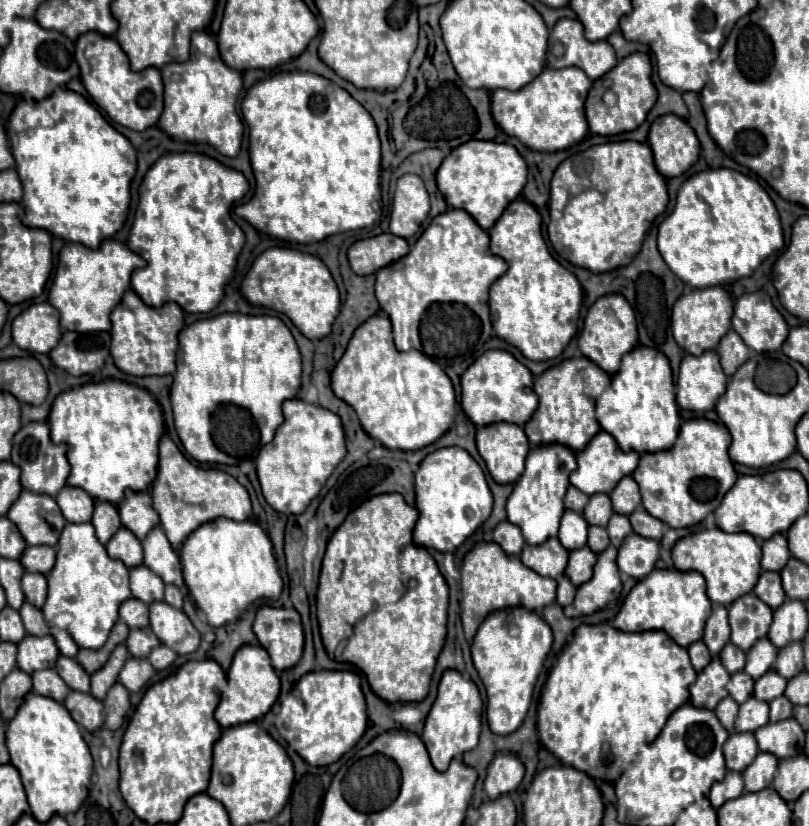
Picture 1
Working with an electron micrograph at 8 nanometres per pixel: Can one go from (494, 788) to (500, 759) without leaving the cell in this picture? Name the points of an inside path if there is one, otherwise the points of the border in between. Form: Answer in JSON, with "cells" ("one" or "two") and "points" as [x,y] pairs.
{"cells":"one","points":[[490,783]]}

